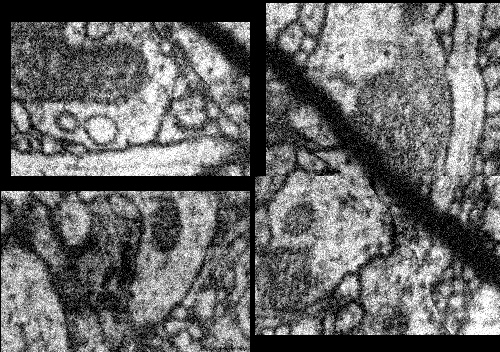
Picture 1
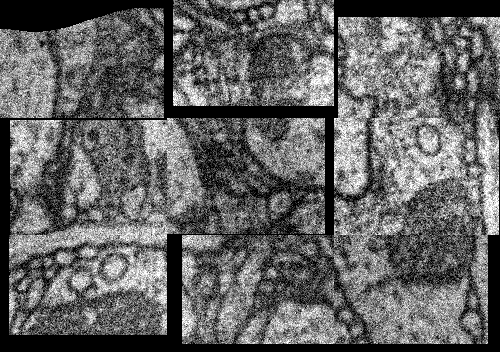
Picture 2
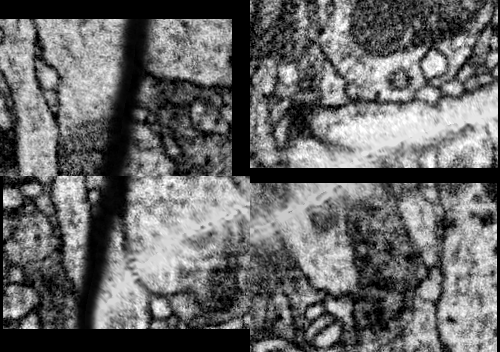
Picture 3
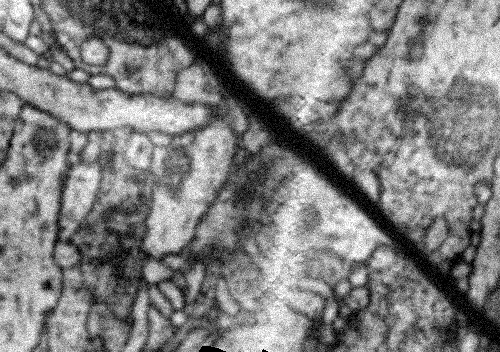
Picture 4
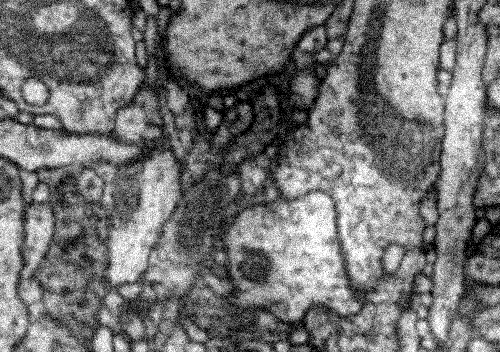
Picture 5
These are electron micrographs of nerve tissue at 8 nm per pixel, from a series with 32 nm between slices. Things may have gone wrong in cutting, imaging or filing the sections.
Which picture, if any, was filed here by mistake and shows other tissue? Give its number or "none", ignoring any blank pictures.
none

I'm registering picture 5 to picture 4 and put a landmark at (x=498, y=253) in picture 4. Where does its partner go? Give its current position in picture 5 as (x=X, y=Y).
(x=456, y=269)

